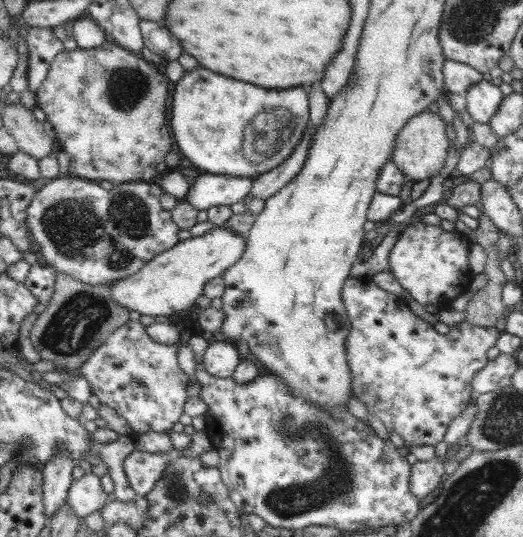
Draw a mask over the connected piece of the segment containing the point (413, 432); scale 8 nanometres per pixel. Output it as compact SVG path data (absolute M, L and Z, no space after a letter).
M349 277L342 288L341 297L351 324L345 339L345 352L353 380L353 395L385 425L390 434L397 433L411 448L441 443L448 425L469 406L473 397L473 376L488 362L487 351L496 345L499 331L495 327L479 327L463 321L455 323L447 334L441 334L414 314L407 300L381 289L370 277Z

